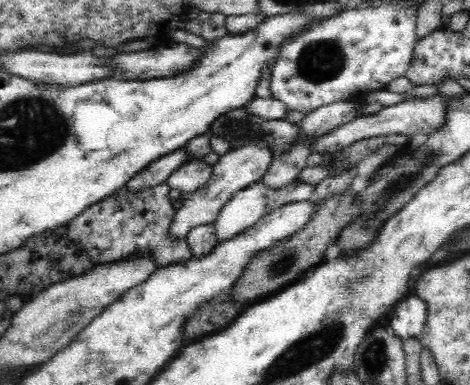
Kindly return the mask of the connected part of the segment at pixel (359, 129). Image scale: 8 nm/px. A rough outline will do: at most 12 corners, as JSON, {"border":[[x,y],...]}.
{"border":[[446,98],[417,99],[357,116],[314,138],[311,153],[336,153],[373,137],[429,136]]}

